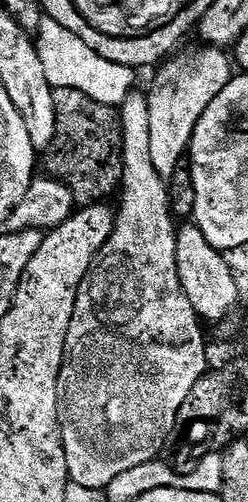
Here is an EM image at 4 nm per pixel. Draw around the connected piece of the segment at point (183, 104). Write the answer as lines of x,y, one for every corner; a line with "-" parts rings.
202,47
195,53
182,53
174,57
158,73
154,90
148,93
151,115
151,145
159,158
174,161
189,150
194,140
196,123
208,111
212,99
224,91
232,76
230,57
222,47

